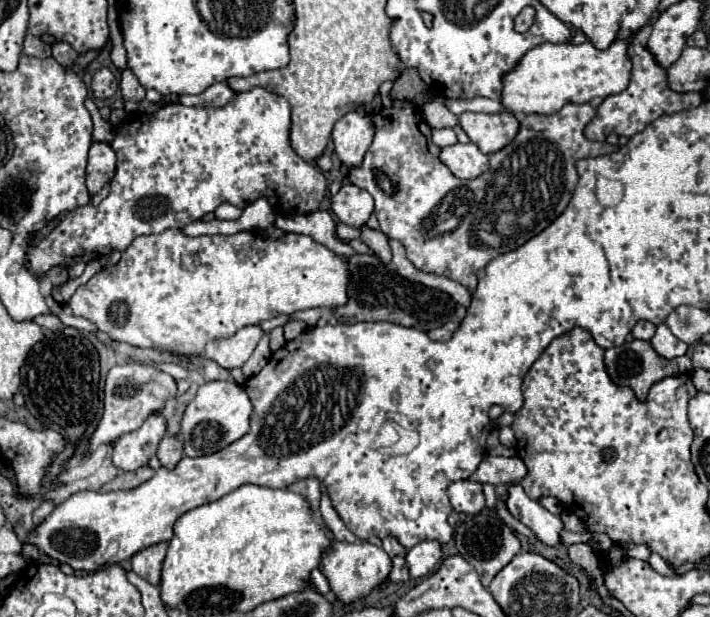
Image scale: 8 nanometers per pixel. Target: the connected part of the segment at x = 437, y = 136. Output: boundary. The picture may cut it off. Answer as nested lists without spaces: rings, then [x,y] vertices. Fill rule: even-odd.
[[[441,128],[441,130],[433,132],[433,142],[437,146],[445,148],[445,146],[453,146],[457,142],[457,136],[455,136],[455,132],[451,128]]]

